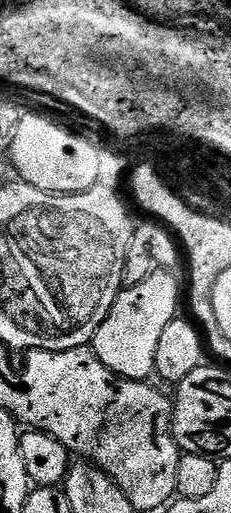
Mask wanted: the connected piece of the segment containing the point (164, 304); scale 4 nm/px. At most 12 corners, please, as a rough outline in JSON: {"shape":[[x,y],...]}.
{"shape":[[167,270],[125,286],[91,350],[116,375],[148,381],[177,318]]}

